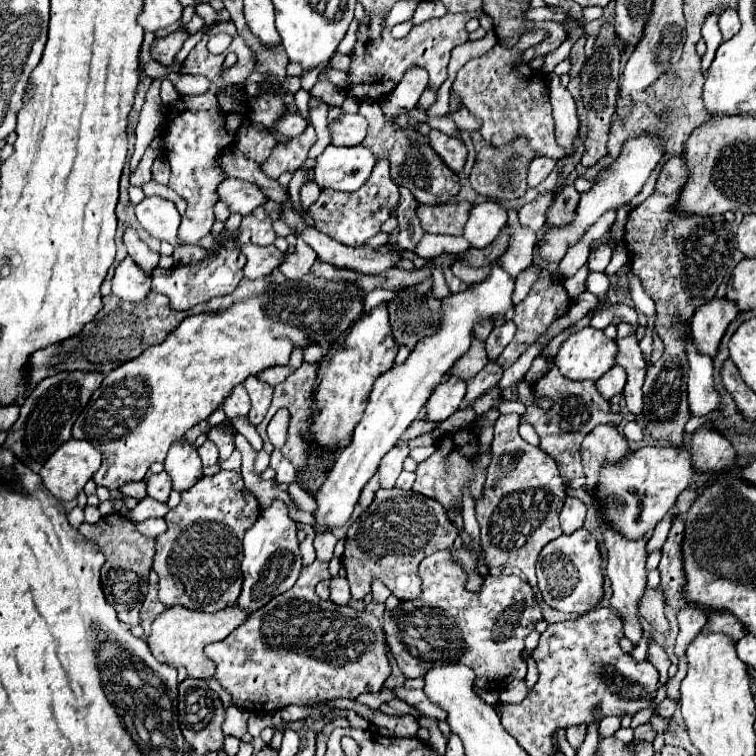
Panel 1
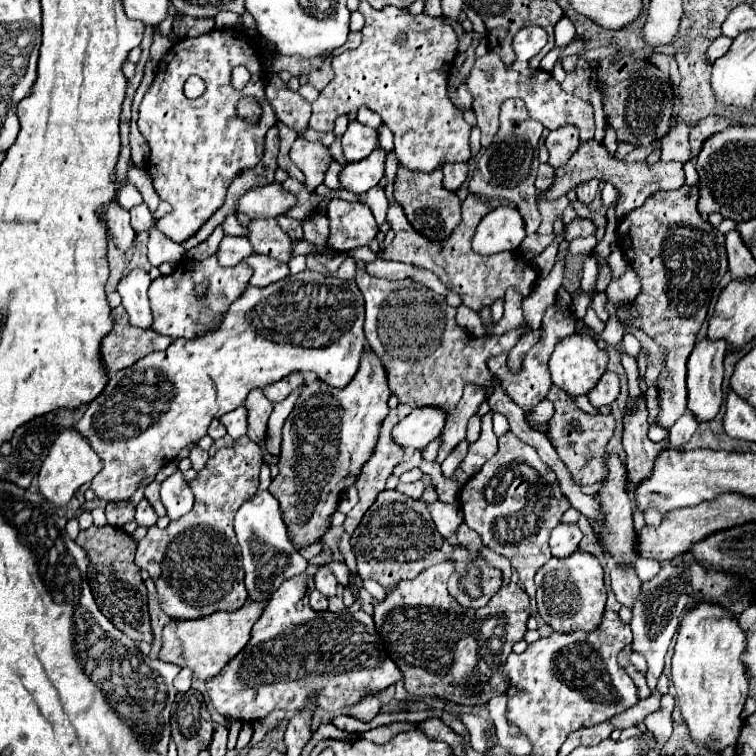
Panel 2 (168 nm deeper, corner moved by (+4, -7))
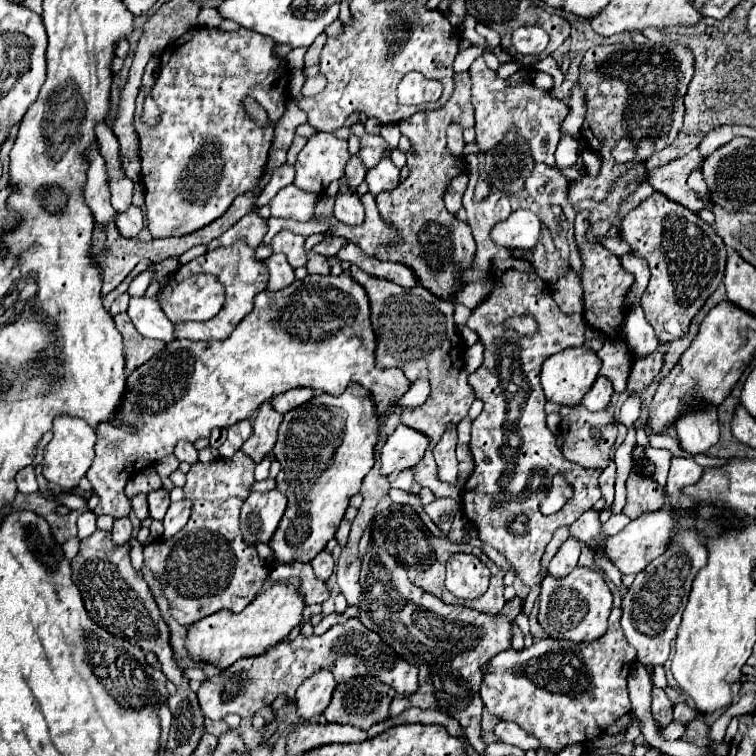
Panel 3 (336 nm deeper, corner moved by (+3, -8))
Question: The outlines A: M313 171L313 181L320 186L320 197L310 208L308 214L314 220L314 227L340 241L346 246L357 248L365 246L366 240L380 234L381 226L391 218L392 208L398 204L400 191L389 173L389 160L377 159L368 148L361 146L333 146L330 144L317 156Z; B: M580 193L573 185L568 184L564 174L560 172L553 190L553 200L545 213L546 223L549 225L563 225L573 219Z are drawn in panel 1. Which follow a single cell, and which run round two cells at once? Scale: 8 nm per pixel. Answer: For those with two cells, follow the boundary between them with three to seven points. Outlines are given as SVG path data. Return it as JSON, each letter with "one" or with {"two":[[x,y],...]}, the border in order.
{"A":{"two":[[377,159],[367,179],[354,191],[344,192],[328,188],[321,189]]},"B":"one"}

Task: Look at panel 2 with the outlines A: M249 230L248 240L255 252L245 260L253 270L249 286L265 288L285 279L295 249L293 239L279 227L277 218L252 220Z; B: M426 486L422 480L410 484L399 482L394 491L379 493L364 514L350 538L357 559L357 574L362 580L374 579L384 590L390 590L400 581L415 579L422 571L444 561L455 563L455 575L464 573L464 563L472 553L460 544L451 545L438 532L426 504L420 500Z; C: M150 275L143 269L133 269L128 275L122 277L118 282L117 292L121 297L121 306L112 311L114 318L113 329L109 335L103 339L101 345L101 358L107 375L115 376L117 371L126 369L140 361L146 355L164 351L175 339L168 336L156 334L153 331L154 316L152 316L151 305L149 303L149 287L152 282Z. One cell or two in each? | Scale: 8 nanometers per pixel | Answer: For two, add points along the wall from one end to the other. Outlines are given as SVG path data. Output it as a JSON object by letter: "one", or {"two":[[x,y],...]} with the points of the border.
{"A":{"two":[[255,254],[268,254],[287,264]]},"B":{"two":[[395,490],[404,492],[411,498],[419,500]]},"C":{"two":[[121,305],[128,320],[134,326],[140,329],[152,330]]}}

